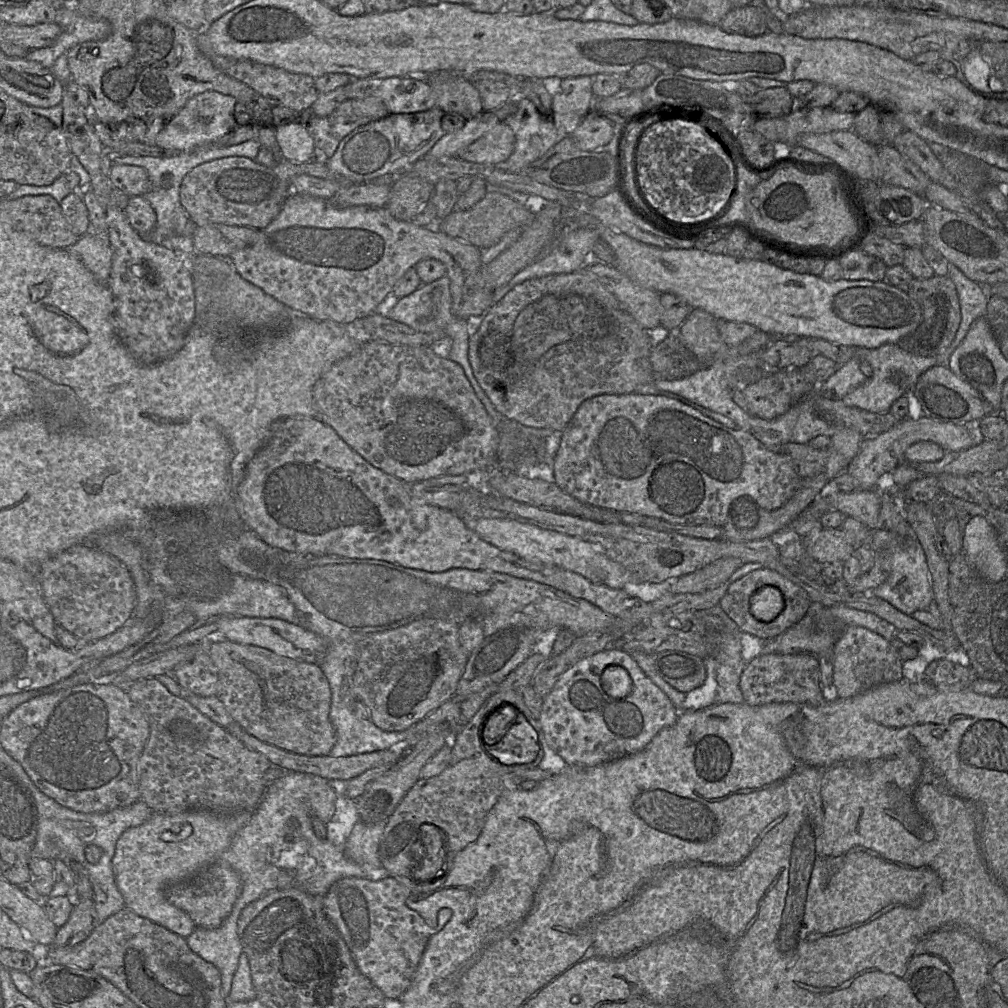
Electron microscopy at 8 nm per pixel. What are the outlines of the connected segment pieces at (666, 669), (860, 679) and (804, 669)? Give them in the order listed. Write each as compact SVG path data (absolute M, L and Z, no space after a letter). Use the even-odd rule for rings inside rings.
M680 650L653 655L657 674L681 693L689 693L702 686L707 679L704 660L697 656Z
M850 626L837 639L834 647L833 692L836 698L850 698L878 685L902 679L902 660L890 642L864 627Z
M808 653L760 655L747 664L741 674L739 686L743 695L743 702L750 706L762 706L771 703L820 705L824 702L818 657Z

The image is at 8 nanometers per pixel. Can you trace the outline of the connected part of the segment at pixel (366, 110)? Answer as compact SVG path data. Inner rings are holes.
M377 98L346 99L327 118L329 132L341 140L356 128L388 114L384 103Z

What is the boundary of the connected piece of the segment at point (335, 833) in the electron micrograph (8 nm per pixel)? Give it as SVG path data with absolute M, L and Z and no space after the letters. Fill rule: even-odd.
M329 780L329 784L336 793L336 803L333 817L326 823L326 839L336 846L344 846L359 821L356 800L345 795L345 781Z

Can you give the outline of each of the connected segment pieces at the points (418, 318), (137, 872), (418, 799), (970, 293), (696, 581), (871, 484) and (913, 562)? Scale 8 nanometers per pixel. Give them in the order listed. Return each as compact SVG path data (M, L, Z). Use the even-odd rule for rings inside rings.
M443 276L429 284L422 283L422 285L411 294L397 299L394 307L387 313L386 317L404 323L414 330L424 333L430 333L433 337L433 342L429 345L429 348L436 355L450 359L458 363L462 367L475 394L482 402L497 427L500 421L505 417L503 417L503 415L494 408L491 401L481 389L478 381L473 374L473 370L468 360L469 337L471 335L471 330L477 324L478 317L470 317L469 319L465 320L456 317L452 313L450 281L447 276ZM436 288L439 288L441 290L442 296L440 301L437 303L437 306L435 307L431 300L431 293Z
M202 809L187 810L174 815L154 812L142 825L125 831L117 841L112 867L126 907L135 914L187 938L197 927L186 912L168 901L168 886L190 879L220 860L234 836L251 821L253 813L217 813Z
M522 688L511 690L500 690L491 695L478 709L478 711L471 718L469 723L460 730L450 741L452 758L449 766L439 775L430 777L428 779L418 779L409 791L402 798L394 813L389 817L386 827L379 842L378 855L382 867L387 874L397 880L401 885L405 886L413 895L424 893L426 891L434 891L439 888L446 878L446 870L442 866L437 872L437 876L427 881L417 881L413 877L414 871L417 869L419 863L424 857L424 849L419 840L419 828L422 824L432 824L438 827L445 835L445 853L450 852L455 854L463 850L469 844L473 843L481 833L486 816L496 804L501 793L505 789L503 781L506 774L514 773L520 770L533 769L537 767L543 758L542 744L539 747L539 752L534 760L524 767L504 766L496 762L489 756L483 748L483 741L481 740L481 733L485 722L497 710L498 704L503 704L505 707L512 707L517 714L530 713L529 709L524 703Z
M949 262L948 277L955 284L959 297L961 322L949 347L936 356L938 365L948 367L949 358L967 334L971 324L985 317L989 293L987 287L969 279L959 268Z
M721 558L692 573L670 581L668 592L698 594L724 584L744 562L738 558Z
M926 417L919 420L904 418L886 432L872 437L864 437L858 453L844 471L855 479L858 490L872 490L883 486L883 482L904 460L905 451L913 443L931 441L940 445L947 452L955 452L976 446L983 440L981 435L976 436L971 425L941 422Z
M867 528L869 534L866 546L888 556L890 571L886 581L873 590L873 595L906 615L912 615L918 610L928 610L933 602L933 591L925 553L917 538L913 534L902 536L887 529Z

